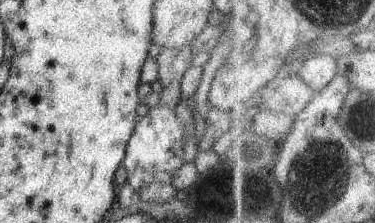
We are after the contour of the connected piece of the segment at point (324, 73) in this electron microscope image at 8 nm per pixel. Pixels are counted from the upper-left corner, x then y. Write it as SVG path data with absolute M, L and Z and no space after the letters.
M316 54L302 63L298 73L312 88L323 91L339 75L339 60L330 54Z

